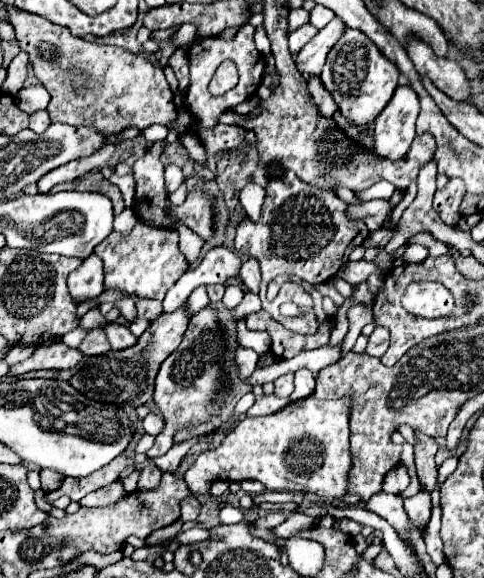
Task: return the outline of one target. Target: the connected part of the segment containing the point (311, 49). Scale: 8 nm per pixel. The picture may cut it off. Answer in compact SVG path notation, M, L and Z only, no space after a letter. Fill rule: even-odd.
M337 16L317 32L315 38L311 38L305 48L299 50L299 54L295 56L295 64L299 74L305 78L305 82L309 82L309 78L319 76L319 70L325 64L325 58L329 54L329 50L333 48L333 44L341 38L345 30L343 20L339 20Z

